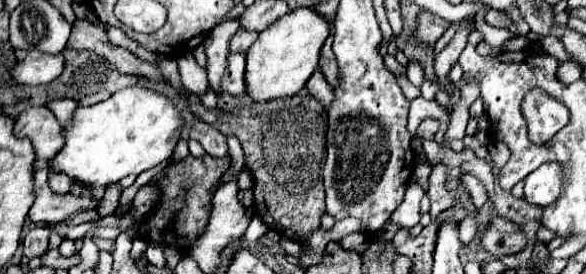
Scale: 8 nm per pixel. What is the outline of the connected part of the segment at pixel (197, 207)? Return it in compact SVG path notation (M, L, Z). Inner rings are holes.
M189 154L187 158L171 162L163 172L155 174L149 180L149 184L159 188L159 198L153 210L137 222L137 238L147 242L159 242L161 246L173 246L179 252L187 254L193 242L207 230L211 214L211 198L229 164L231 164L229 156L213 158L209 154L203 154L195 158Z

